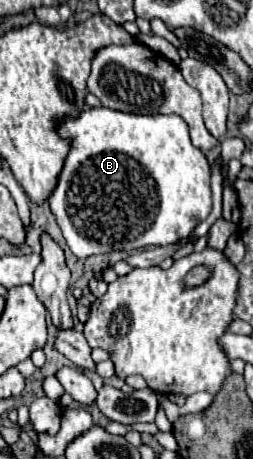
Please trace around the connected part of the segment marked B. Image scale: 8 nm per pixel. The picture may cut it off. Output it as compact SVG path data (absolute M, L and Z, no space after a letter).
M100 106L84 110L76 120L64 118L58 132L64 138L70 136L74 142L64 162L64 170L58 176L58 186L48 202L70 250L78 258L112 252L114 242L116 250L128 252L144 246L174 244L178 238L186 238L186 234L210 214L210 164L206 156L192 146L188 126L180 116L140 116Z

